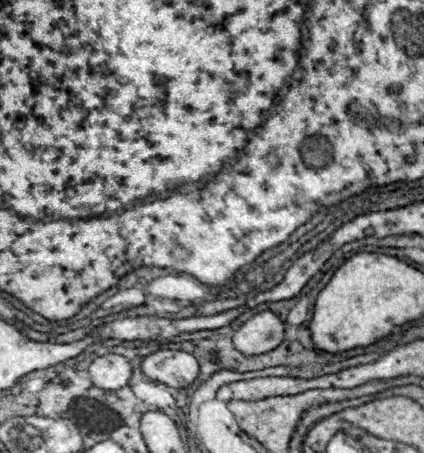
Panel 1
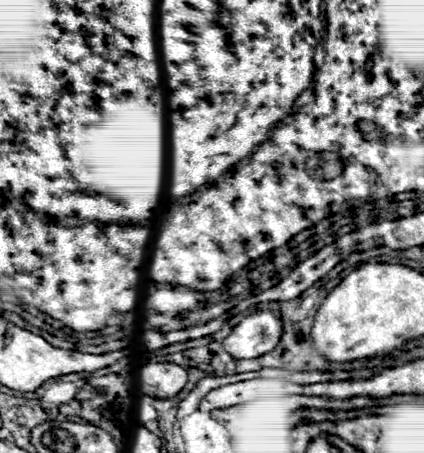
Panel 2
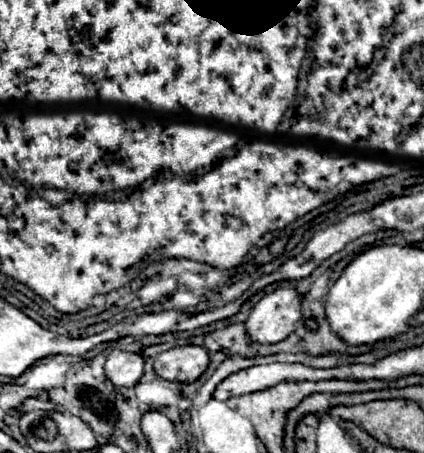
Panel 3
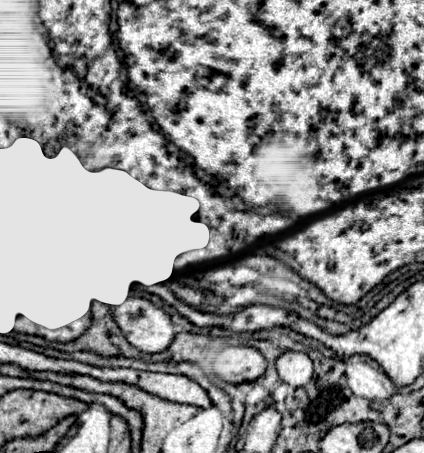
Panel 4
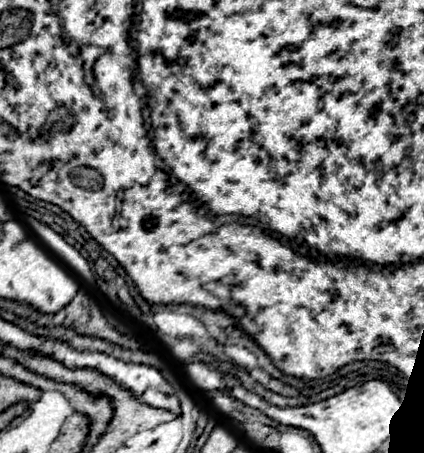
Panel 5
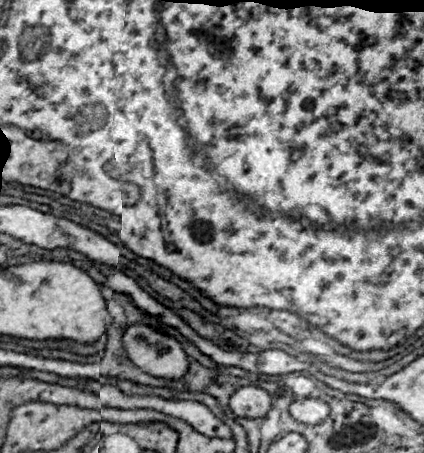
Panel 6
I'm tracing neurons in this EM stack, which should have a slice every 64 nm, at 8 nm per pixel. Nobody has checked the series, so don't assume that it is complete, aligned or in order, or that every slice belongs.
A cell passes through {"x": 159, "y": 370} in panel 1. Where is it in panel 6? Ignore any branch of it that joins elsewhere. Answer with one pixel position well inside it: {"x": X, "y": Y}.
{"x": 252, "y": 403}

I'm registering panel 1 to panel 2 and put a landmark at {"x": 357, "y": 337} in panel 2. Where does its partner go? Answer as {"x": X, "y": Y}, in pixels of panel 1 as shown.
{"x": 355, "y": 323}

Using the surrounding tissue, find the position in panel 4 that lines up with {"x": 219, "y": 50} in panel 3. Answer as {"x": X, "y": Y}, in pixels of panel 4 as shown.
{"x": 202, "y": 47}

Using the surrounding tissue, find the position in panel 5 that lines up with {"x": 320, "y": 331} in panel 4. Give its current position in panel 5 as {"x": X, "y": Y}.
{"x": 261, "y": 401}

